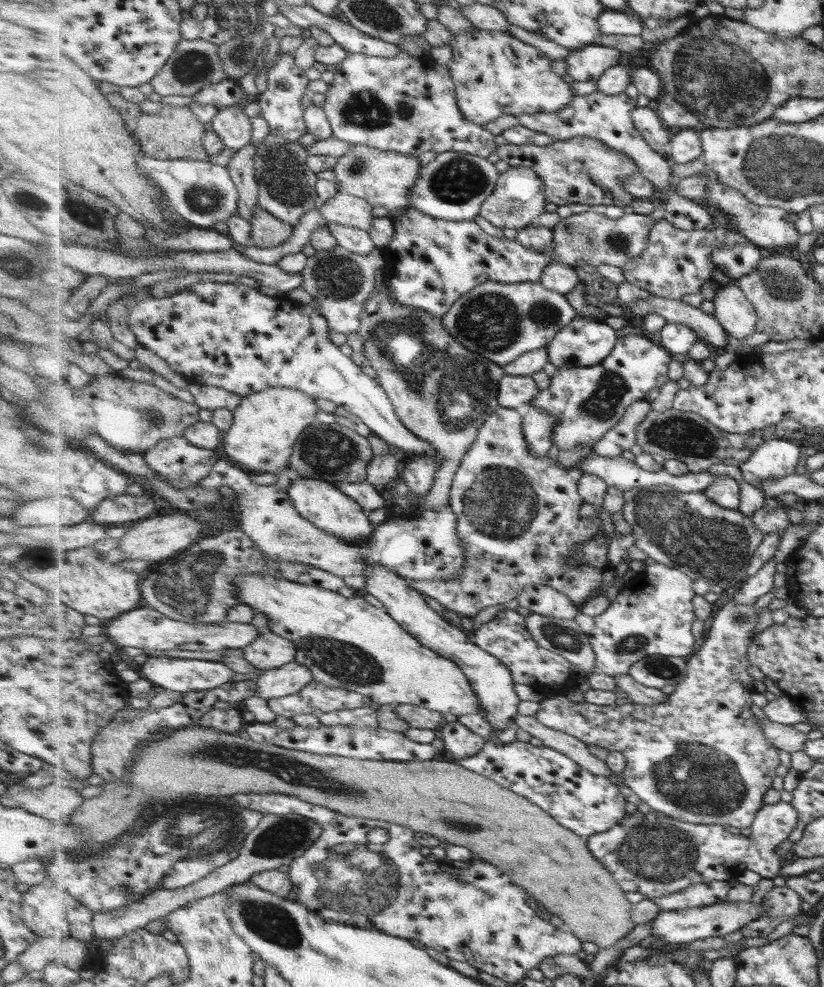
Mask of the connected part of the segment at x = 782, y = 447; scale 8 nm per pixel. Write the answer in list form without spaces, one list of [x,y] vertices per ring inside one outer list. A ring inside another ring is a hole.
[[[769,440],[753,452],[749,461],[742,464],[740,471],[747,484],[761,490],[761,480],[781,478],[795,474],[800,468],[801,450],[799,445],[789,440]]]

